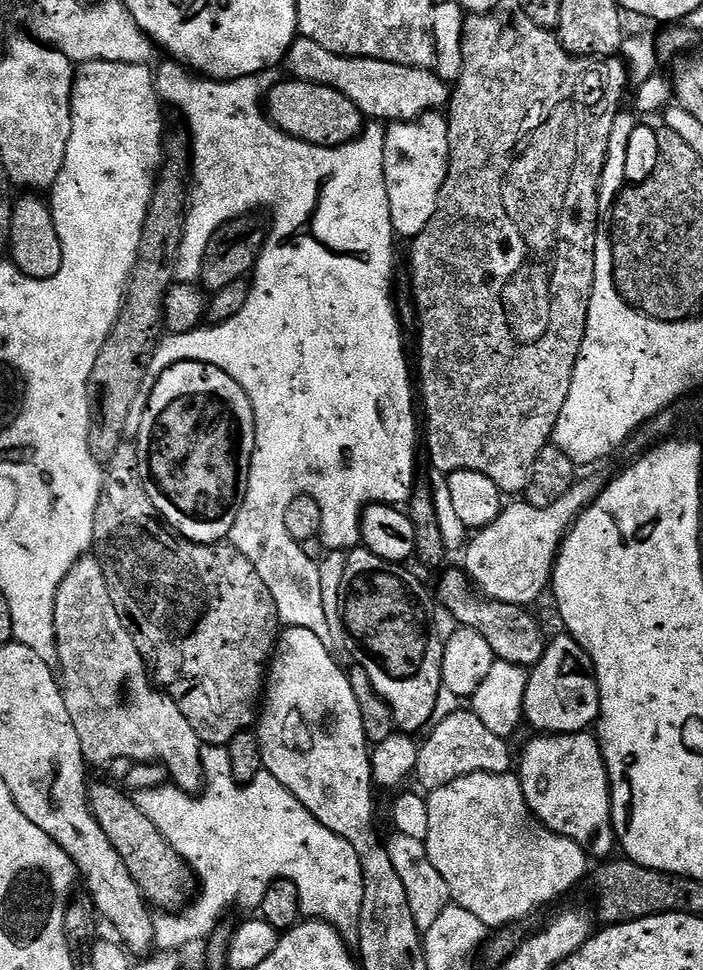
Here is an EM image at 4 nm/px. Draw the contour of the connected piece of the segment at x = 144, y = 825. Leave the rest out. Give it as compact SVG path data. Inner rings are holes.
M93 783L88 789L90 810L94 818L98 818L98 826L102 826L106 838L110 838L110 846L118 850L118 858L126 862L126 870L130 870L134 882L138 882L149 905L165 913L179 913L193 899L198 888L192 867L176 853L174 846L165 842L154 822L142 814L139 803L127 791L119 790L115 783Z

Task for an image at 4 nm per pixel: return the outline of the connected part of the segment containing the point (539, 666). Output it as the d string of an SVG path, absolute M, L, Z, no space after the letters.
M559 635L547 641L542 658L531 669L526 686L524 720L540 734L583 732L591 729L600 718L600 691L592 660L574 637Z

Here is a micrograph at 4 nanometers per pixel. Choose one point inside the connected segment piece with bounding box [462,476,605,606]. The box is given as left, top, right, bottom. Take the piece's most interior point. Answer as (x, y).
(512, 560)

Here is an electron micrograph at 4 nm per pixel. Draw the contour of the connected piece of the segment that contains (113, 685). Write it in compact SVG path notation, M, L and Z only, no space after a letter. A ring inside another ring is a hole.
M86 554L66 574L66 578L58 586L58 594L54 604L54 630L56 631L56 660L58 661L58 679L64 689L66 698L66 710L70 710L70 719L74 722L74 730L78 730L78 742L82 742L82 754L89 765L101 764L107 766L114 762L116 758L130 758L135 762L151 762L159 764L168 769L171 783L184 792L193 794L199 793L205 787L204 779L204 757L202 755L202 745L198 734L194 734L194 726L186 722L186 714L178 710L178 706L154 683L150 669L145 664L142 654L138 654L138 646L134 646L134 638L122 626L122 618L118 618L118 610L114 610L114 602L110 602L110 590L106 586L106 578L99 560L95 555Z

